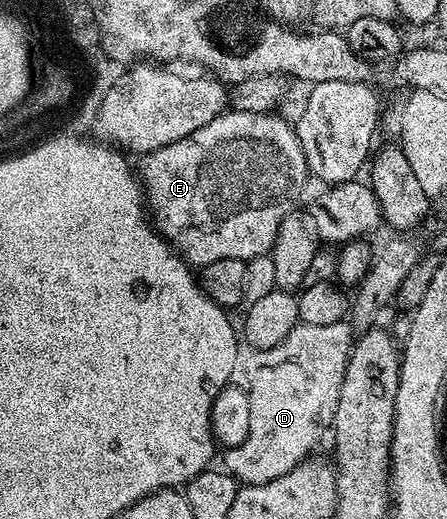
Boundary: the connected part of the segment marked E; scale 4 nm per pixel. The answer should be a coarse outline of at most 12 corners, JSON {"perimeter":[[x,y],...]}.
{"perimeter":[[224,111],[137,165],[192,267],[270,254],[309,181],[294,128]]}

